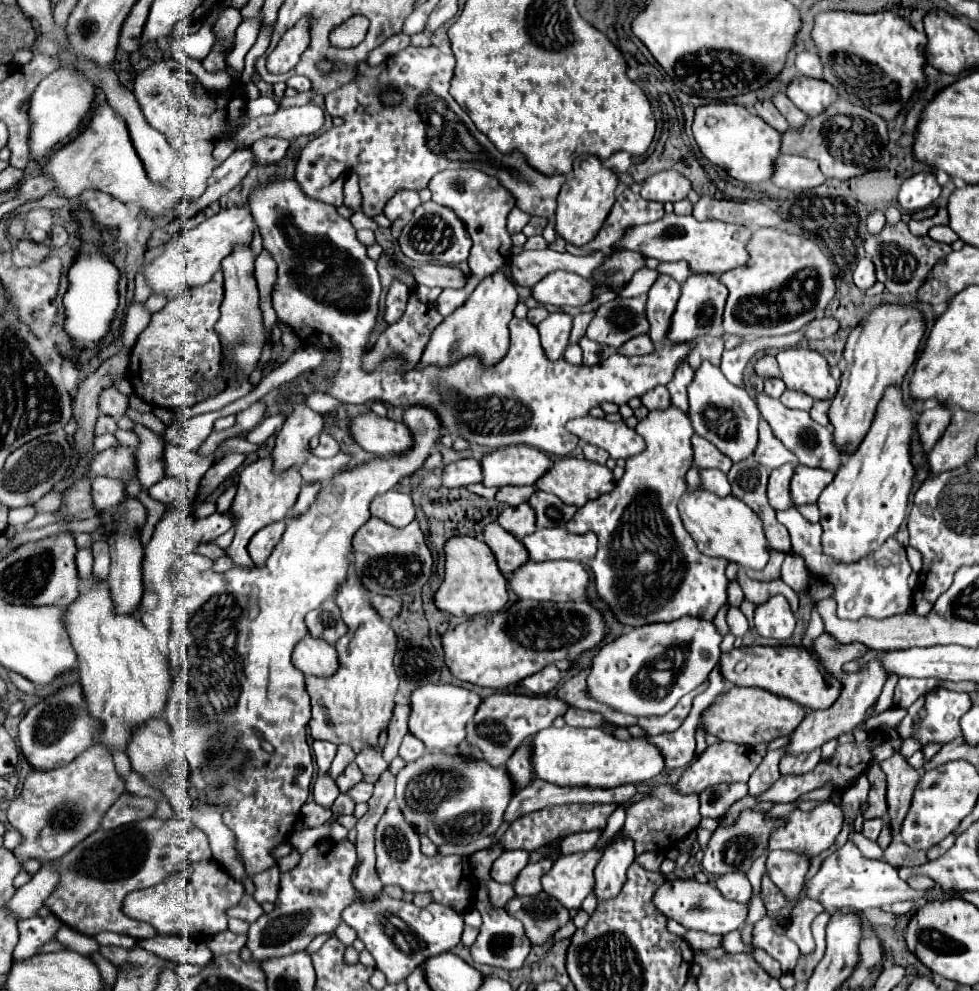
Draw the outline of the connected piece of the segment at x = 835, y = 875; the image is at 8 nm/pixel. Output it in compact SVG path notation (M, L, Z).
M847 841L835 853L831 853L831 857L827 857L821 863L819 871L811 879L805 879L805 895L809 899L819 901L827 911L831 909L835 911L839 907L853 907L857 911L863 911L867 907L883 907L883 905L891 905L897 901L919 901L921 897L929 901L941 901L941 899L955 897L955 893L943 895L941 889L929 889L929 891L911 889L905 881L899 879L895 867L891 867L883 859L863 857L851 841Z

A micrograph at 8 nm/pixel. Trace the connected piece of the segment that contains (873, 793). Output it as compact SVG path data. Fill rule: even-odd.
M873 763L867 773L871 781L871 791L869 791L869 809L863 813L865 819L875 819L875 817L885 817L887 813L887 803L885 803L885 773L879 771L879 765Z

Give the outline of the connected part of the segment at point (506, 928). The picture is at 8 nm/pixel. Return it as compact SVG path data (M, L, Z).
M485 885L479 887L477 891L477 899L475 899L475 907L483 917L483 925L479 929L479 937L471 947L471 957L475 963L483 963L483 965L491 965L491 967L499 967L505 971L515 971L523 967L525 957L529 955L531 943L525 937L525 929L521 925L521 921L515 921L503 907L495 907L489 901L489 891Z

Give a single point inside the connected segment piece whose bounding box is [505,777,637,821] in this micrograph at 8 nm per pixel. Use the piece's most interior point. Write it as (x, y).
(538, 794)

